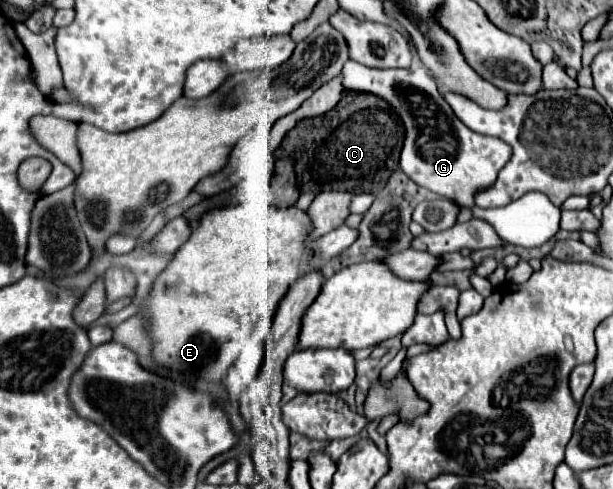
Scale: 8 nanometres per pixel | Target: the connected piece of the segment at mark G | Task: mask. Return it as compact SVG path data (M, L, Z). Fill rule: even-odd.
M349 61L339 75L345 89L381 95L381 99L385 99L385 103L397 111L397 117L405 127L405 143L401 149L399 167L421 187L439 193L457 205L471 207L473 193L489 187L497 179L501 167L505 167L513 155L513 149L503 139L477 135L465 127L443 99L425 67L371 69Z

